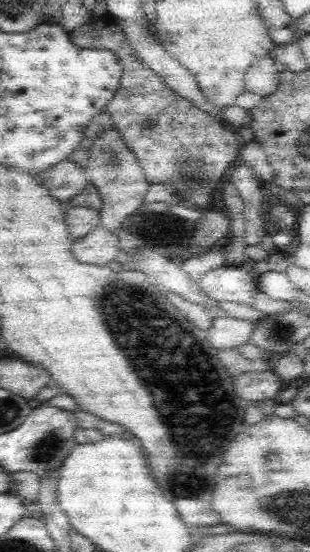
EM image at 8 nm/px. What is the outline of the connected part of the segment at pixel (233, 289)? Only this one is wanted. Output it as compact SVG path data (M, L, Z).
M222 266L200 278L201 290L217 302L249 304L255 294L252 274L240 268Z

